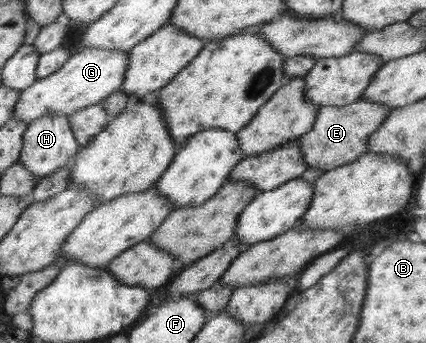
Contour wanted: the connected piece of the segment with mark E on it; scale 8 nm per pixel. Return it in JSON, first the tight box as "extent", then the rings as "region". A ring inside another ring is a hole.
{"extent":[297,98,392,173],"region":[[[363,98],[344,107],[321,107],[311,130],[297,139],[307,168],[320,169],[323,173],[335,167],[351,164],[368,152],[369,135],[381,126],[392,110],[392,107],[372,103]]]}

